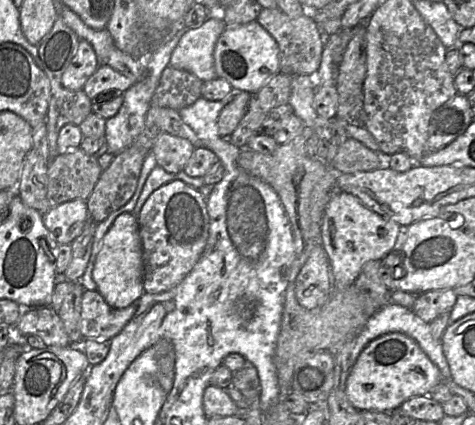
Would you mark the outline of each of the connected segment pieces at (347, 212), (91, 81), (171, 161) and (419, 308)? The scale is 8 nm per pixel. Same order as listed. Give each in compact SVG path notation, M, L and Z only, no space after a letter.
M334 191L324 209L321 224L321 243L330 262L334 290L343 290L351 286L367 262L381 260L386 256L394 248L399 232L398 223L372 211L356 196L344 191Z
M100 63L97 70L86 81L83 90L90 100L95 99L98 94L105 96L108 93L107 90L118 90L104 99L111 100L115 96L125 92L136 82L135 78L128 78L108 64Z
M162 131L155 139L151 152L157 165L169 173L178 173L184 170L194 149L189 140Z
M454 289L432 290L415 296L411 311L428 324L441 314L451 312L458 297Z

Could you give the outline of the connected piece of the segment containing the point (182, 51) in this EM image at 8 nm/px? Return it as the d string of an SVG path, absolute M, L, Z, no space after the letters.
M207 18L202 25L186 31L173 50L169 65L189 71L203 82L218 77L213 52L225 28L224 19Z

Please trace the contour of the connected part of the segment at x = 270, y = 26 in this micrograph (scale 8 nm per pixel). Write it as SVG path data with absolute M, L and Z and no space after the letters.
M278 7L274 9L262 8L256 20L277 42L280 72L294 76L310 75L318 70L321 63L324 36L311 14L306 12L298 17L292 17Z

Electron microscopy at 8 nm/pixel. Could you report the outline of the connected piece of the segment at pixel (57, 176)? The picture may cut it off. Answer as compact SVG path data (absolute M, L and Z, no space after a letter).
M80 147L56 155L51 160L48 169L47 198L50 206L57 206L76 199L86 200L92 193L102 172L98 158L95 155L85 153Z

